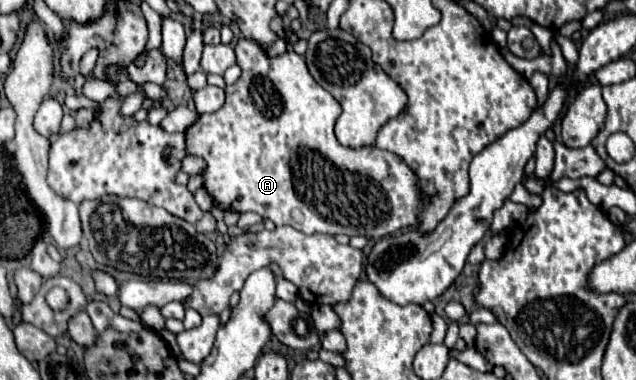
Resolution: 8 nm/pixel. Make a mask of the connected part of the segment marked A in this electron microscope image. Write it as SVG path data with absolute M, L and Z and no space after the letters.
M240 38L236 42L236 60L238 66L242 68L242 76L236 84L226 86L226 104L214 112L214 114L200 114L196 124L192 124L186 130L186 152L190 152L192 156L200 156L206 162L206 168L202 172L204 178L204 190L212 196L214 204L222 210L232 210L232 212L258 212L262 218L270 218L276 226L282 224L290 224L292 228L306 232L306 234L314 234L314 232L322 232L322 234L348 234L348 236L368 236L374 240L380 240L384 236L390 236L402 228L414 226L416 224L416 212L424 208L424 194L418 190L416 186L416 176L414 172L410 172L410 168L406 168L406 164L402 164L402 160L398 160L398 156L394 156L392 152L374 148L374 146L364 146L364 148L346 148L342 146L336 136L334 136L334 125L337 118L342 112L342 108L338 100L334 100L334 96L330 96L330 92L326 92L308 72L306 62L302 56L298 56L294 50L286 50L280 56L268 56L266 50L248 38Z

